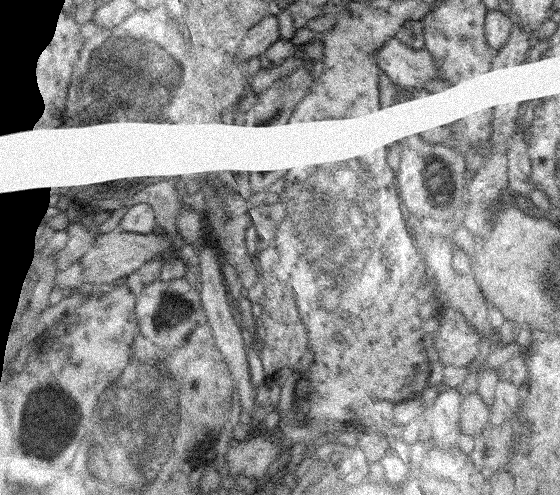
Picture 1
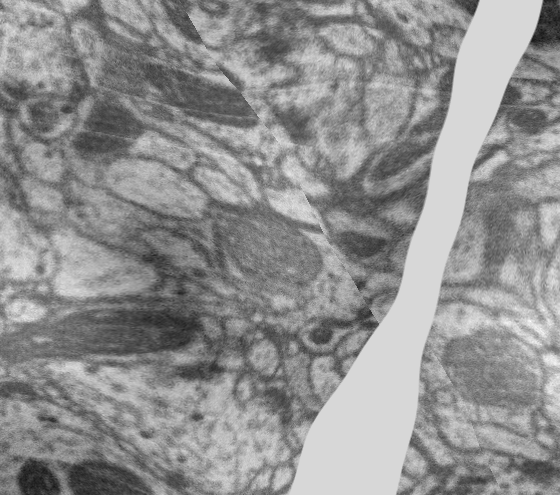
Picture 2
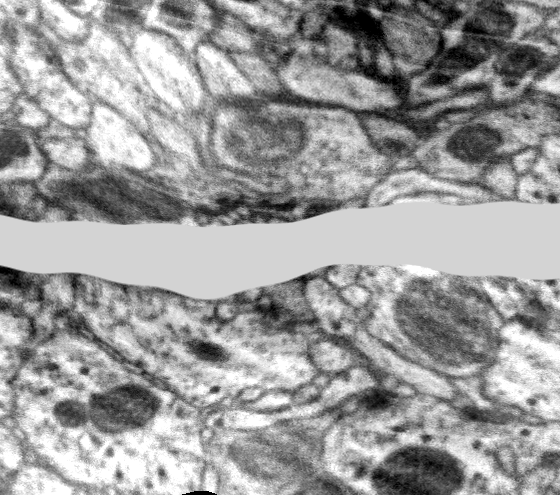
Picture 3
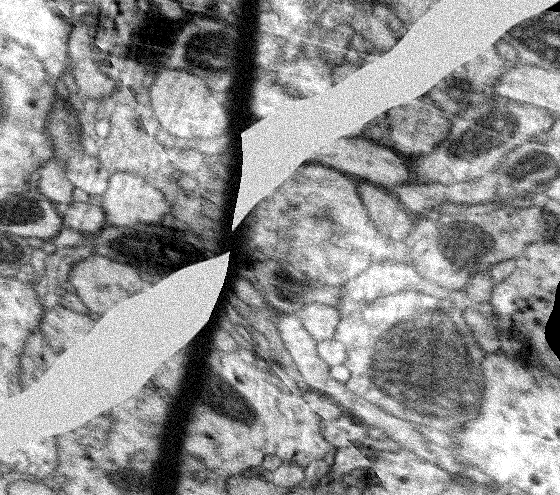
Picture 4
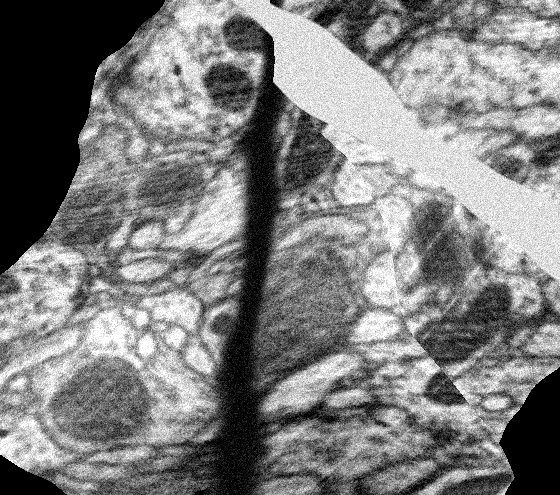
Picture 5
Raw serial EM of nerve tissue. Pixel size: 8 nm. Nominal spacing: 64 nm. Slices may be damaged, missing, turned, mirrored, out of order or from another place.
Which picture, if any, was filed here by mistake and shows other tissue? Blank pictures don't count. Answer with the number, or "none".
1

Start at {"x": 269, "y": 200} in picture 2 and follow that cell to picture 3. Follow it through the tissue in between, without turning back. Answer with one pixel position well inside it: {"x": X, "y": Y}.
{"x": 304, "y": 75}

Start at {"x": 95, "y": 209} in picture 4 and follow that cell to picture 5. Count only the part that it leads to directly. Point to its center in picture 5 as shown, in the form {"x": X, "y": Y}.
{"x": 386, "y": 27}

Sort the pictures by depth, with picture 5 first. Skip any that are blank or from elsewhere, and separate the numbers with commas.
5, 2, 3, 4

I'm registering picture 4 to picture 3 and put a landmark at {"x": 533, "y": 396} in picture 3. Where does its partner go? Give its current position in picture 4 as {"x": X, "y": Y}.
{"x": 532, "y": 469}

